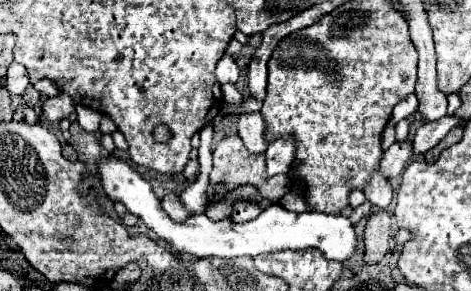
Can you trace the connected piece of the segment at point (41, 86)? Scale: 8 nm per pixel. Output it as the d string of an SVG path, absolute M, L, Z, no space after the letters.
M40 79L40 81L36 81L34 83L34 89L38 91L38 93L46 93L48 97L56 97L60 91L58 91L58 87L54 85L54 81L50 81L50 79Z

